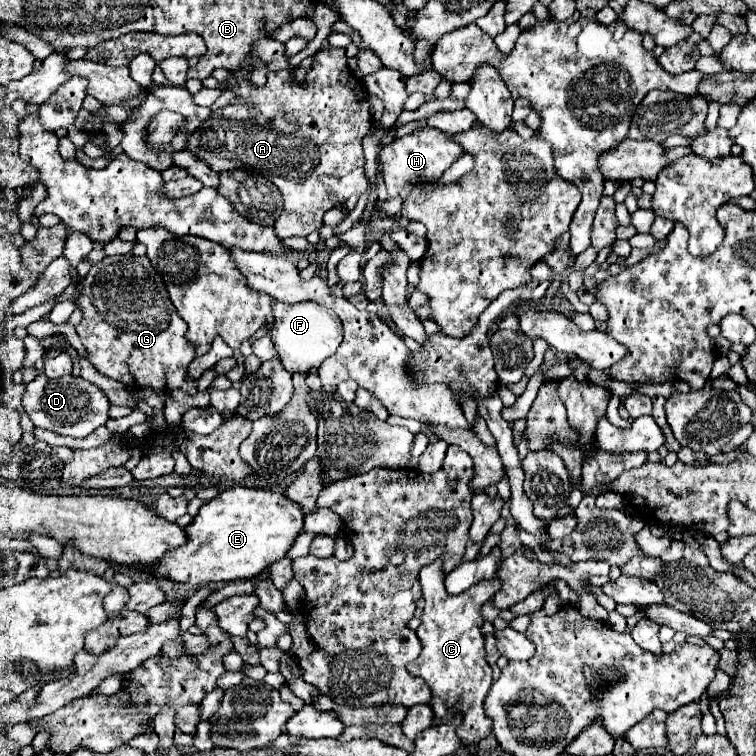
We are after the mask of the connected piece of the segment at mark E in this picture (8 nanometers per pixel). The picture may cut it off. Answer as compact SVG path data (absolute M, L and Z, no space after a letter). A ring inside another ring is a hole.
M234 486L220 492L214 500L206 502L194 522L186 526L188 542L182 548L166 552L166 556L154 568L154 576L170 578L176 582L188 582L194 586L210 584L210 582L234 582L234 580L248 580L258 576L270 564L282 560L286 552L294 546L298 536L304 532L304 512L292 500L286 500L280 492L270 492L262 488L248 488L248 486Z

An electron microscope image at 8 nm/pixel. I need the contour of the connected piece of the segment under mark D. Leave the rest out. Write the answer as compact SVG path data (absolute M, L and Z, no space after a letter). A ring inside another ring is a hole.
M38 374L32 382L26 384L22 404L36 428L52 430L56 434L72 436L72 438L86 438L88 434L94 432L94 428L104 426L110 420L110 414L108 414L110 402L106 394L92 382L72 374L60 376L56 380L50 380L44 374Z

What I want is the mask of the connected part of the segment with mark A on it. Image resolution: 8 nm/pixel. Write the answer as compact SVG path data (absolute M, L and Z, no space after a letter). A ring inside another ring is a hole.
M258 40L254 44L254 54L268 64L268 84L264 88L254 88L246 76L246 66L240 72L234 72L236 78L230 80L224 90L234 90L240 100L234 106L214 112L200 130L188 138L188 150L206 160L214 172L246 168L252 174L268 178L284 196L284 210L274 224L274 230L280 238L290 236L308 236L312 230L322 226L322 216L336 204L346 202L350 196L362 196L368 190L368 180L364 176L364 154L360 140L372 126L372 114L368 104L368 92L362 88L362 82L350 72L346 62L344 48L326 48L314 56L312 70L308 72L304 84L296 84L290 76L292 68L284 56L284 44L278 40ZM252 102L254 108L248 110L242 106Z

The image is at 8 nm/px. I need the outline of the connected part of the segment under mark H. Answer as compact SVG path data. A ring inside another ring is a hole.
M422 126L402 138L394 138L390 144L386 144L380 152L380 172L384 178L384 184L388 188L388 198L396 198L406 184L414 182L428 182L428 180L438 180L462 154L464 148L452 140L454 134L442 132L438 128Z

